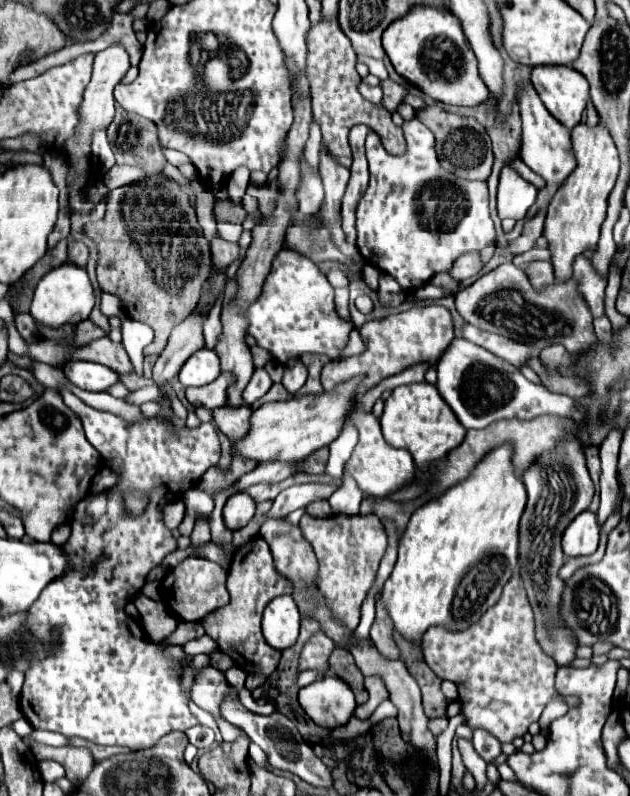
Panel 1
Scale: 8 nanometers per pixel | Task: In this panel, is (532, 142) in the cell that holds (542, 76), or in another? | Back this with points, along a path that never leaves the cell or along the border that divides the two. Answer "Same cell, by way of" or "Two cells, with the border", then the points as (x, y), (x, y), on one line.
Two cells, with the border (530, 83), (532, 83), (541, 102), (549, 110), (551, 116), (559, 120), (563, 126), (566, 126), (571, 131)

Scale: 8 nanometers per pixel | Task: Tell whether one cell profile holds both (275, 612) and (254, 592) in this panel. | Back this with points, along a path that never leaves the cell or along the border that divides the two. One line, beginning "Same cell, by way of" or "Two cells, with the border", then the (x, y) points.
Two cells, with the border (281, 651), (267, 644), (262, 633), (262, 615), (273, 598), (278, 598), (282, 595), (292, 595)

